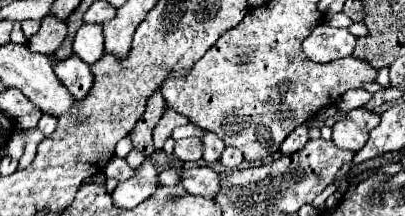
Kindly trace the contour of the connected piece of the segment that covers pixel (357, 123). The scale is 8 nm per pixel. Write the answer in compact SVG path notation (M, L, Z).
M364 107L354 109L348 113L346 119L338 121L332 127L332 141L340 147L340 149L350 149L350 151L358 151L364 147L364 143L368 141L368 133L378 125L380 117Z

